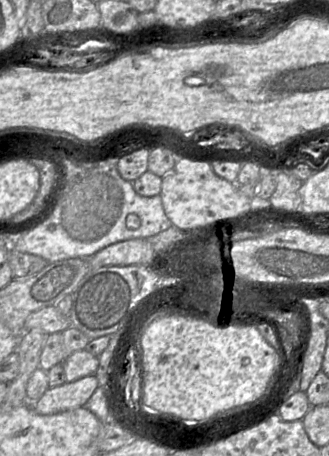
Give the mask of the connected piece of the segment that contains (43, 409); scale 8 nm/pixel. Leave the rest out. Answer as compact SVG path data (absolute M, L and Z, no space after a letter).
M89 375L74 382L65 382L49 387L42 397L32 405L40 415L57 414L83 407L98 387L98 380Z

